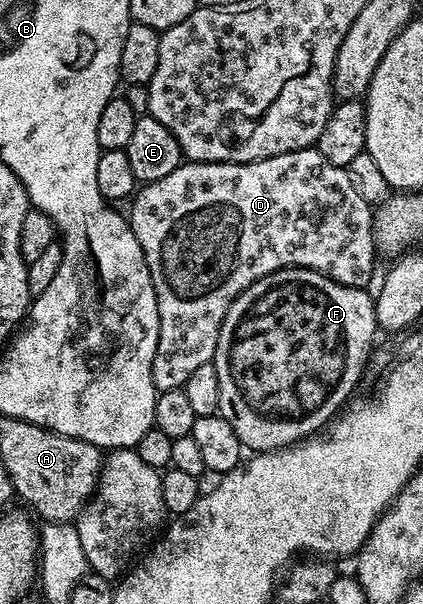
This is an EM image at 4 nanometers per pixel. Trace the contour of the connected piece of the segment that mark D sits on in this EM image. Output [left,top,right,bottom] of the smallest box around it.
[130,146,378,392]

